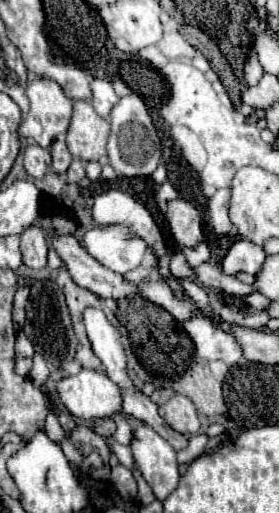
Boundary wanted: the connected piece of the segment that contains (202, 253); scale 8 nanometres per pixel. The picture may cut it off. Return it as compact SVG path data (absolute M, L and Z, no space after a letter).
M202 242L202 244L198 244L196 248L182 248L182 252L186 254L186 258L188 258L188 264L192 266L192 268L196 268L196 266L200 266L200 264L204 264L208 258L210 258L210 250L208 250L208 246L206 246L206 242Z

